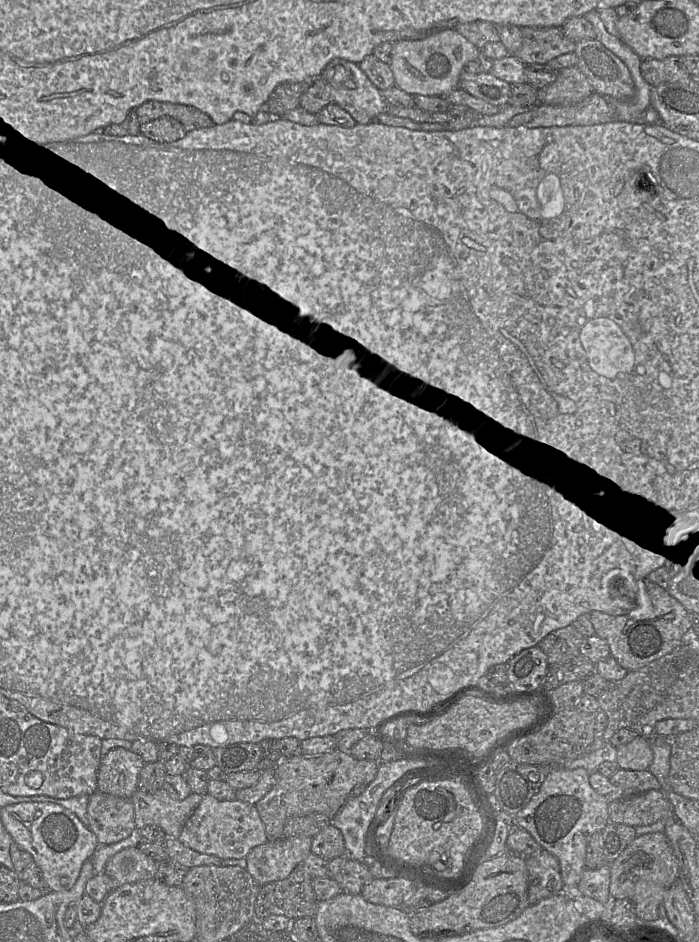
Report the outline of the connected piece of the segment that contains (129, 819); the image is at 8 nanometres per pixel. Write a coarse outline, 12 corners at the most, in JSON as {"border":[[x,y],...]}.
{"border":[[98,790],[87,817],[99,845],[135,828],[132,801]]}

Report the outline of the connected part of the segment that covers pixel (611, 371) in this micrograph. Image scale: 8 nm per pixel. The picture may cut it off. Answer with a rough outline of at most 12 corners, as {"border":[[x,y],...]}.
{"border":[[607,317],[586,322],[580,341],[598,375],[633,369],[635,352]]}

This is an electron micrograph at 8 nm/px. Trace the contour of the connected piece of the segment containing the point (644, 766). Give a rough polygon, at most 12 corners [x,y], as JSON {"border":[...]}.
{"border":[[638,735],[617,747],[625,770],[649,770],[652,741]]}

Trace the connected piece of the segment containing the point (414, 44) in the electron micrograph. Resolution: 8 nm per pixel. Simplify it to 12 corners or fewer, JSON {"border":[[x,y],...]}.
{"border":[[455,29],[392,44],[395,85],[445,96],[481,49]]}

